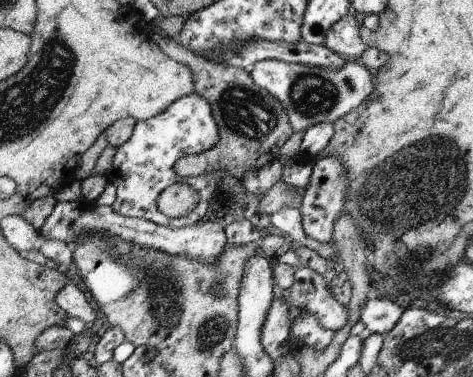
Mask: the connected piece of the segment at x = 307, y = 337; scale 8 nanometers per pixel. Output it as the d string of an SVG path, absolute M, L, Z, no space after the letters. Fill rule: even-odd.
M305 310L299 311L298 316L292 320L290 333L289 344L291 345L291 349L297 340L301 340L309 348L325 350L331 344L334 335L334 331L325 329L323 328L323 324L319 324L319 316L307 314Z

